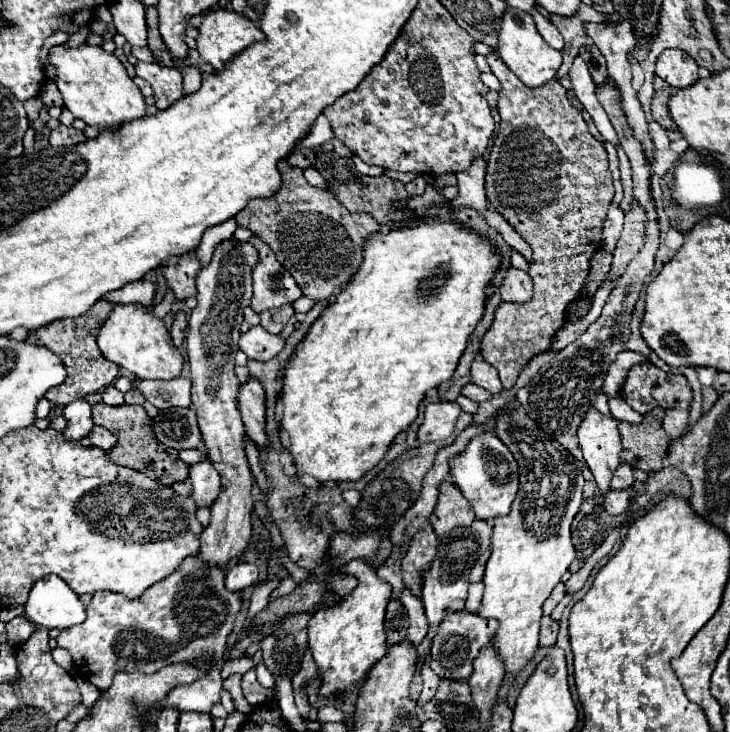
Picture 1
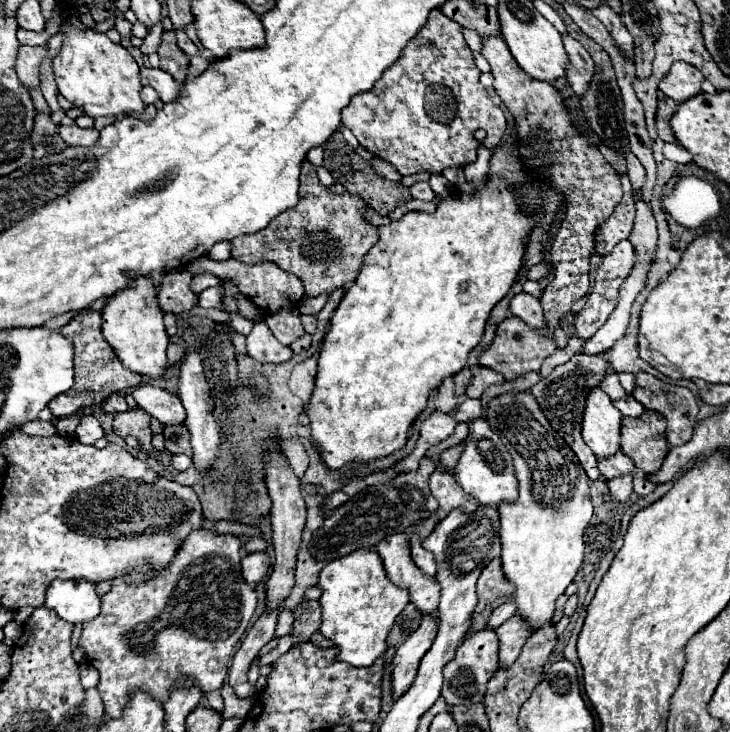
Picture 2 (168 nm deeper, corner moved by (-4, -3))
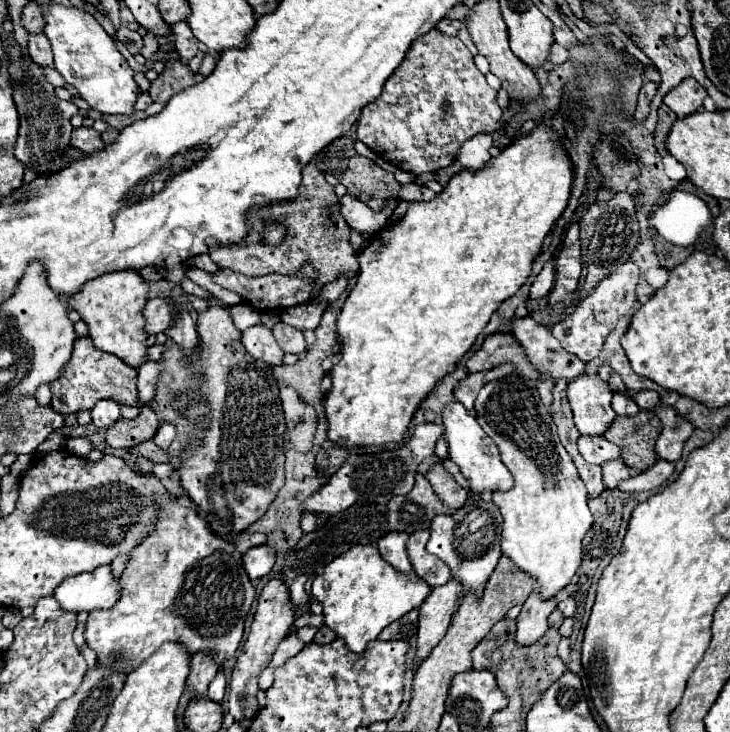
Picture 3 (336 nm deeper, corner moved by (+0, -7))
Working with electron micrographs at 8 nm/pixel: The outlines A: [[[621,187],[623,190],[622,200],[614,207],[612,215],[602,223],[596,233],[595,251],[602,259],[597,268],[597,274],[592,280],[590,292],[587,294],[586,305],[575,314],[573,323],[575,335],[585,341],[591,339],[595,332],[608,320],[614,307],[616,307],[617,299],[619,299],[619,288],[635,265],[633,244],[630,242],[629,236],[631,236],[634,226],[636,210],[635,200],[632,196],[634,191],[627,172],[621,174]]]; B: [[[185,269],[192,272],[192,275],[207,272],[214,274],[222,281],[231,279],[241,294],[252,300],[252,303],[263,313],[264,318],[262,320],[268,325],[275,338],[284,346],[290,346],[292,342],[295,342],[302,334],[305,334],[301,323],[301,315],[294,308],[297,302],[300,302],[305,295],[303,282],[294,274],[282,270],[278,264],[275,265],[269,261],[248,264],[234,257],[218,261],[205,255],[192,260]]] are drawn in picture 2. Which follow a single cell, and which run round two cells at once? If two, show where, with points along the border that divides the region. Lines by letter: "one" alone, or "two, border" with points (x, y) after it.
A: two, border (628, 239), (623, 238), (601, 257)
B: two, border (293, 308), (281, 307), (264, 316)

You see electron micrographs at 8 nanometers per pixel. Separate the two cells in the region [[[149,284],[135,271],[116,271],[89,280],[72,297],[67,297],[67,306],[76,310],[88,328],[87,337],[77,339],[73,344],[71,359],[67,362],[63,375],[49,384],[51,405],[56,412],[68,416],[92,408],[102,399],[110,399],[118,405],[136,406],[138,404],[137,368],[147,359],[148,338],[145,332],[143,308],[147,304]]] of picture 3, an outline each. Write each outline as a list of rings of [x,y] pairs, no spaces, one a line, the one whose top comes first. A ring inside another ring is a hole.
[[[116,271],[89,280],[72,297],[67,297],[67,306],[76,310],[88,328],[96,349],[120,358],[128,366],[138,368],[147,359],[148,338],[145,332],[143,308],[147,304],[149,284],[135,271]]]
[[[89,337],[74,342],[71,359],[68,360],[63,375],[49,386],[52,408],[65,417],[84,410],[92,411],[102,399],[114,400],[118,405],[138,404],[137,368],[128,366],[113,354],[96,349]]]

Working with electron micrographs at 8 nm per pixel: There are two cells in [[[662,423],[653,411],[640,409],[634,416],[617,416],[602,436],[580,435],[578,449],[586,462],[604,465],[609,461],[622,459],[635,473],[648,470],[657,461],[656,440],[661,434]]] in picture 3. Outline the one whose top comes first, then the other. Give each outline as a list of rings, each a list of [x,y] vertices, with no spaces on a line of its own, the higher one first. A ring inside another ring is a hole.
[[[640,409],[634,416],[617,416],[603,436],[619,446],[624,464],[639,473],[656,463],[655,445],[661,430],[660,418]]]
[[[580,435],[577,443],[580,455],[589,464],[604,465],[609,461],[621,459],[619,446],[609,442],[603,435]]]

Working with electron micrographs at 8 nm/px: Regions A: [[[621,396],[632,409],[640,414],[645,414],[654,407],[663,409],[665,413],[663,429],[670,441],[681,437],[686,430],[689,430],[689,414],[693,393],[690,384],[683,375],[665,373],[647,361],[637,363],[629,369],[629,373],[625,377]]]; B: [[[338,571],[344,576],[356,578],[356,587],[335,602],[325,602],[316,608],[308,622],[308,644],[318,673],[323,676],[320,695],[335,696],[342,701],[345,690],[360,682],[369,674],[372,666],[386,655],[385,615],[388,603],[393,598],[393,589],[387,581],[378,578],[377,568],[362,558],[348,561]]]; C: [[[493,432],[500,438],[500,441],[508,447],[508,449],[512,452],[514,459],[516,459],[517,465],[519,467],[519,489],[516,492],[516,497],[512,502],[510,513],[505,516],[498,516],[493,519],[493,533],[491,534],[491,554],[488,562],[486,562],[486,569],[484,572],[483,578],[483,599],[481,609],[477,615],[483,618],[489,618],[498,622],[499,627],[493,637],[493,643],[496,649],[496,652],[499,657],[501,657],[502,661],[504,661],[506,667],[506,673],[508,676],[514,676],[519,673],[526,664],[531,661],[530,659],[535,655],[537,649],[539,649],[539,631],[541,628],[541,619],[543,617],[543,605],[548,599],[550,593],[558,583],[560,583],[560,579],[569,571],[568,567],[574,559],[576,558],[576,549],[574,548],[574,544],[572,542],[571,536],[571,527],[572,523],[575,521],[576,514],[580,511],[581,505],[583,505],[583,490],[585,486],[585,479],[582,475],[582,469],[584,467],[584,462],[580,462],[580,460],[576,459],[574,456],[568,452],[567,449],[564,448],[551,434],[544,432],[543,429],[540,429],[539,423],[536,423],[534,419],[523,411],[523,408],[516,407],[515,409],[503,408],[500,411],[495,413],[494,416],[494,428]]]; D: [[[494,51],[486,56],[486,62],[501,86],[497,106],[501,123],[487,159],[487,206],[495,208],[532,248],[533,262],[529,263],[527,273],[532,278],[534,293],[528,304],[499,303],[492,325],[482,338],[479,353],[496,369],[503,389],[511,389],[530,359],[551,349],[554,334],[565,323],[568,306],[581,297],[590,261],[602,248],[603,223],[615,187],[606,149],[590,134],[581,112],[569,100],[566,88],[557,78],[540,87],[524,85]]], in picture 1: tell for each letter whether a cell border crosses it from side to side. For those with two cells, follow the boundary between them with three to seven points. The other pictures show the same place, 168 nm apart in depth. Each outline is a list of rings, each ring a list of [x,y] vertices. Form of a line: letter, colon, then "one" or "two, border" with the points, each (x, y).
A: one
B: one
C: one
D: one

